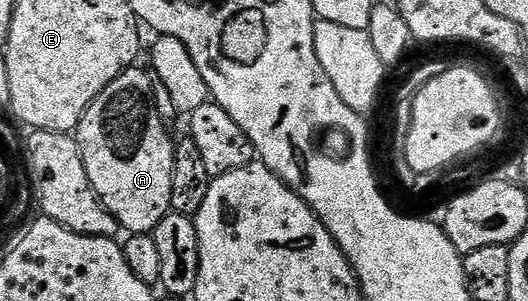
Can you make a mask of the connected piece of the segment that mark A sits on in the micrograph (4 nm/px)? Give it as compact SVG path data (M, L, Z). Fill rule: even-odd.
M137 69L124 70L118 78L111 80L111 84L107 84L107 88L103 88L103 92L99 92L97 99L81 117L75 137L83 156L83 168L87 168L87 180L91 180L97 198L105 205L107 212L115 216L122 231L152 234L154 228L171 213L169 205L175 142L169 139L167 125L153 106L150 75Z

